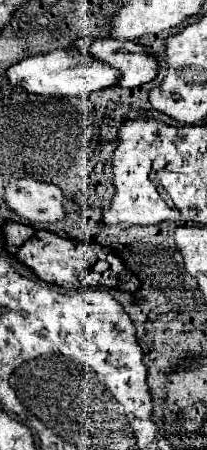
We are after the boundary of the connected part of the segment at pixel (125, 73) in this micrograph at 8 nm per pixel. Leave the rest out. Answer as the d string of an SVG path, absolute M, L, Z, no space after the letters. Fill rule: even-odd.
M77 40L71 44L71 50L85 48L89 48L99 62L119 70L119 86L135 88L151 82L157 74L155 58L149 56L149 50L143 50L141 44L119 40L93 40L89 46L85 44L85 40Z

